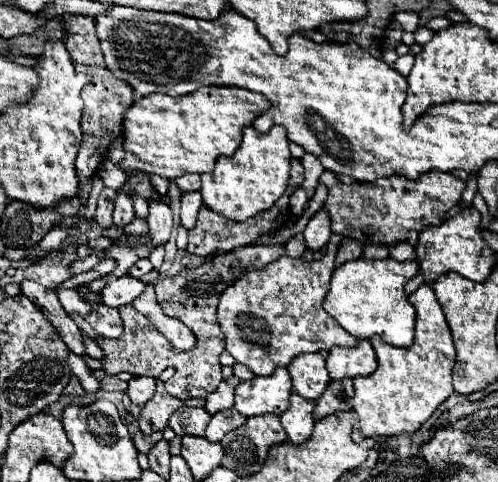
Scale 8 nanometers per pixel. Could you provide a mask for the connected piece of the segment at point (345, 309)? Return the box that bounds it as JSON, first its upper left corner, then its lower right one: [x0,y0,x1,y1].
[324,258,420,346]

